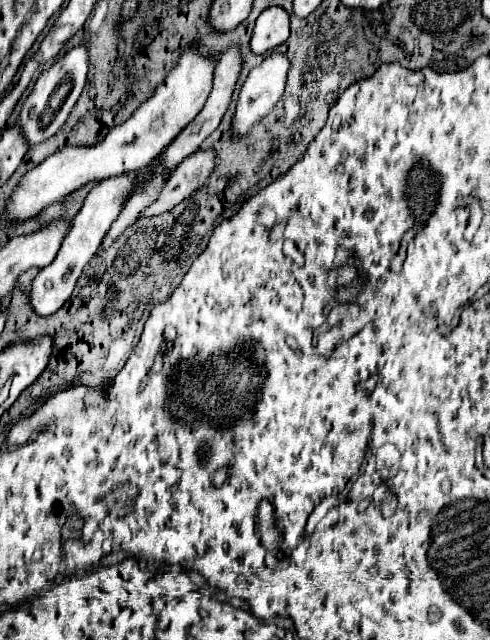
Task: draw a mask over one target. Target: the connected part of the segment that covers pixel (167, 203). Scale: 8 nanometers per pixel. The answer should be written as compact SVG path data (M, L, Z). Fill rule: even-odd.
M198 150L192 156L188 156L188 160L184 160L184 164L176 168L176 172L172 172L158 200L152 202L140 216L158 216L162 212L172 210L184 198L192 196L194 190L206 184L208 174L214 168L214 160L216 160L214 150Z

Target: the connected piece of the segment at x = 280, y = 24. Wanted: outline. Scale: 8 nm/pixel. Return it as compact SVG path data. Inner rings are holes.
M272 6L258 16L256 26L252 30L252 38L250 38L250 50L254 54L264 54L284 44L288 36L290 36L288 12L284 12L284 8Z

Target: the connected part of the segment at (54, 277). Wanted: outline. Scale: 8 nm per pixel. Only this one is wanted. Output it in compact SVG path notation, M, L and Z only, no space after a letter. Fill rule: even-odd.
M132 174L118 176L118 178L112 178L112 180L102 180L86 196L80 212L72 220L72 228L70 228L68 236L64 238L60 252L56 254L56 260L52 264L48 264L46 268L40 268L38 276L32 282L28 302L30 302L32 310L36 310L40 316L54 314L72 296L72 290L74 290L84 266L98 252L106 232L110 230L112 222L116 220L116 216L120 214L120 210L124 206L124 198L128 194L128 184L132 184Z

